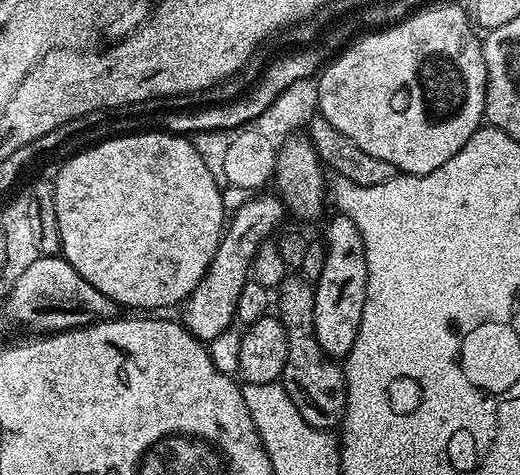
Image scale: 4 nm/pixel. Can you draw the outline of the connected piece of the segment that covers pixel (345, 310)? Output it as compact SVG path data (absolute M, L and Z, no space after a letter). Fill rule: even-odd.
M336 216L325 226L325 263L323 276L315 284L315 336L323 352L334 360L344 360L355 344L359 324L363 320L363 304L367 296L367 260L359 228L349 218Z

